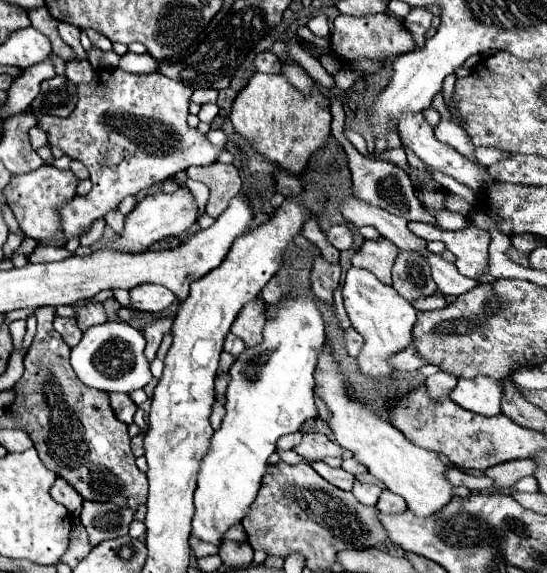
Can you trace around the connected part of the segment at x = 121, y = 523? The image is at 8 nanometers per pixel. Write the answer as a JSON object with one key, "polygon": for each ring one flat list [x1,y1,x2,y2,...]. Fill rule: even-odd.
{"polygon":[[83,501,81,523,89,533,89,543,99,545,101,541,127,535,129,523,133,521,133,513,133,509,117,507,115,503]]}

